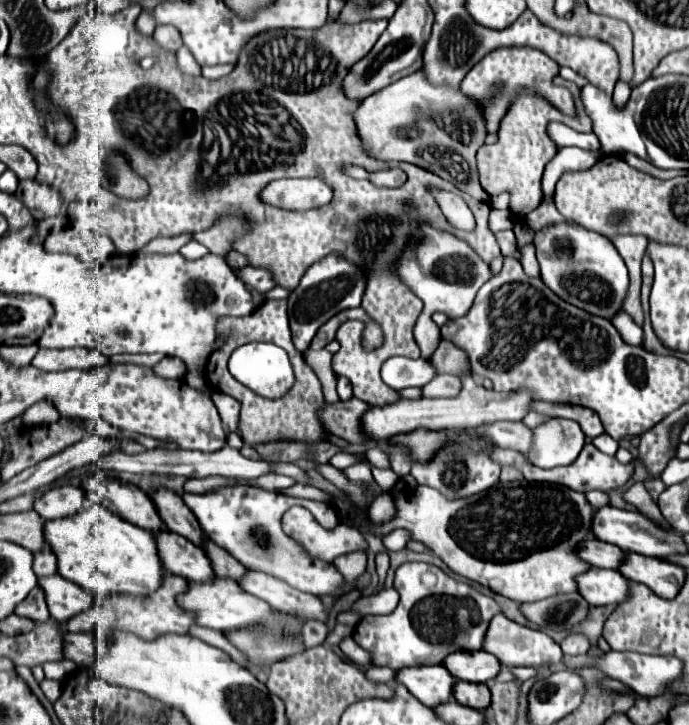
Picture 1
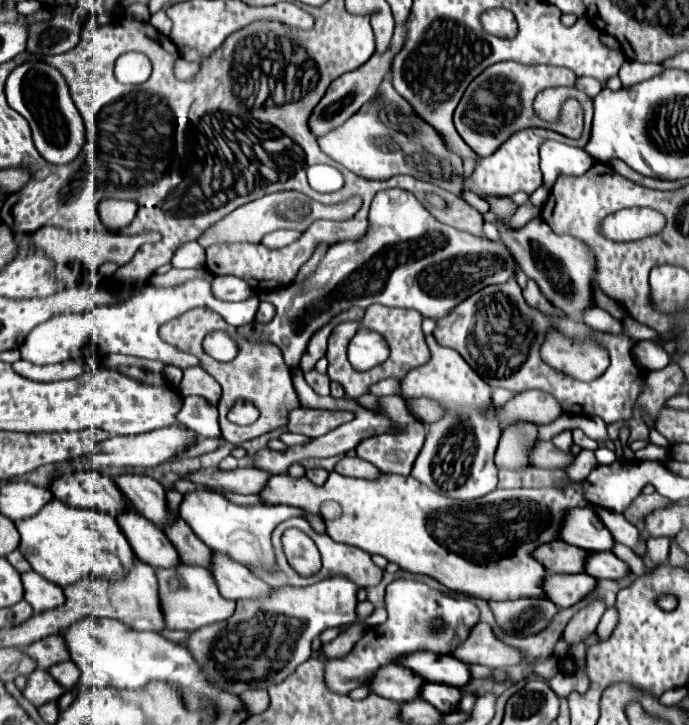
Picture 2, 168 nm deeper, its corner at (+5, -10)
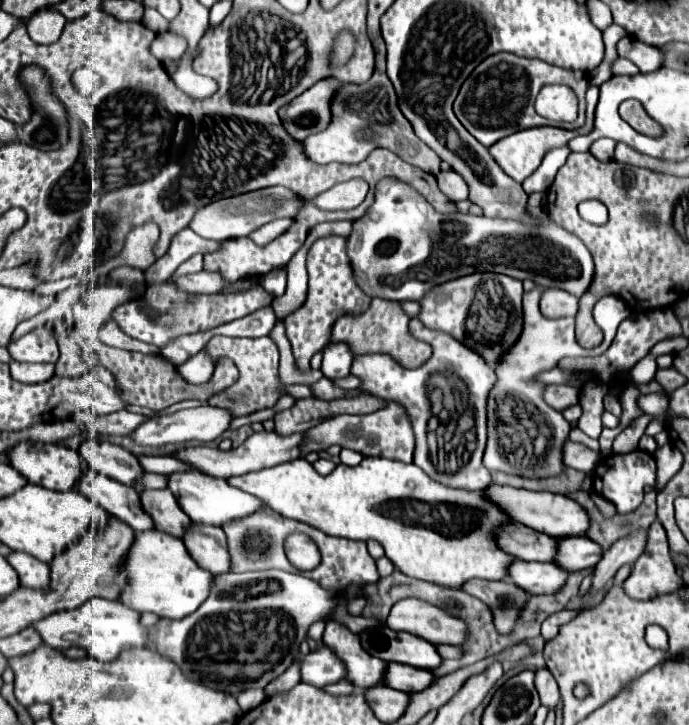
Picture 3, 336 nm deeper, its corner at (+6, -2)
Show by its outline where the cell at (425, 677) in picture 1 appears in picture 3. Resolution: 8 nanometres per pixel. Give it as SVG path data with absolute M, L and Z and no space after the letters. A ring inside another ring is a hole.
M327 622L323 644L327 648L333 648L333 652L341 656L341 662L349 672L345 680L349 680L355 688L371 688L383 682L387 664L383 660L377 660L375 656L369 656L361 646L359 636L349 632L345 626L337 622Z

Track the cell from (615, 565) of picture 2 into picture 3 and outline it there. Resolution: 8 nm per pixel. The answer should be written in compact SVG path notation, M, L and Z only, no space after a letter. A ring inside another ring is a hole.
M567 536L557 540L557 566L567 572L577 572L585 568L595 568L601 560L601 546L591 542L587 536Z

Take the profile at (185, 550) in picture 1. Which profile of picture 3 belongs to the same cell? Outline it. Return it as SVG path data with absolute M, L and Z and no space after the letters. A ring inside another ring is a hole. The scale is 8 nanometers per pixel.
M87 468L85 476L81 476L81 484L77 484L77 492L85 494L109 514L127 522L135 532L153 528L153 520L143 512L135 488L125 488L125 484L117 484L115 480Z

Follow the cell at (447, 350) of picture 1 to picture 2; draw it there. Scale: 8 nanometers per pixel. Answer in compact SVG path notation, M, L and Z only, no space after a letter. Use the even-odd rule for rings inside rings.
M426 336L432 358L410 370L402 380L402 396L418 398L428 396L438 400L446 408L446 416L428 426L426 442L418 460L414 462L412 476L432 488L432 492L456 500L476 500L490 494L498 484L498 468L494 464L494 452L500 440L500 426L492 414L480 414L482 408L490 410L492 388L466 364L466 360L446 346L440 346L434 336Z

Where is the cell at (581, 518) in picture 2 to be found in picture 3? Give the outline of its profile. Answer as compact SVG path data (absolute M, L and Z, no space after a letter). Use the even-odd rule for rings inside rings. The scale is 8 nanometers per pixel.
M491 484L489 488L483 490L485 496L493 500L493 504L501 504L509 516L513 516L513 522L525 524L537 532L545 532L547 536L553 538L565 538L565 536L579 536L585 534L589 528L587 522L587 512L571 498L561 496L561 494L551 494L551 492L531 492L531 490L519 490L511 486L497 486Z

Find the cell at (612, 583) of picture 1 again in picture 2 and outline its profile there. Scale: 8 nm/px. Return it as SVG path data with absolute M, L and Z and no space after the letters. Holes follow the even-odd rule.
M550 574L544 580L546 596L560 608L570 608L596 590L596 580L590 574Z

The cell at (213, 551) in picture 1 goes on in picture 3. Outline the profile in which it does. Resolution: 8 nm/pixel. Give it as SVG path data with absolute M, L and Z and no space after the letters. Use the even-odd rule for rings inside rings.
M169 488L163 490L143 490L139 494L141 508L153 516L155 530L167 532L171 536L181 538L185 528L191 524L189 516L179 508L175 496L169 492Z

